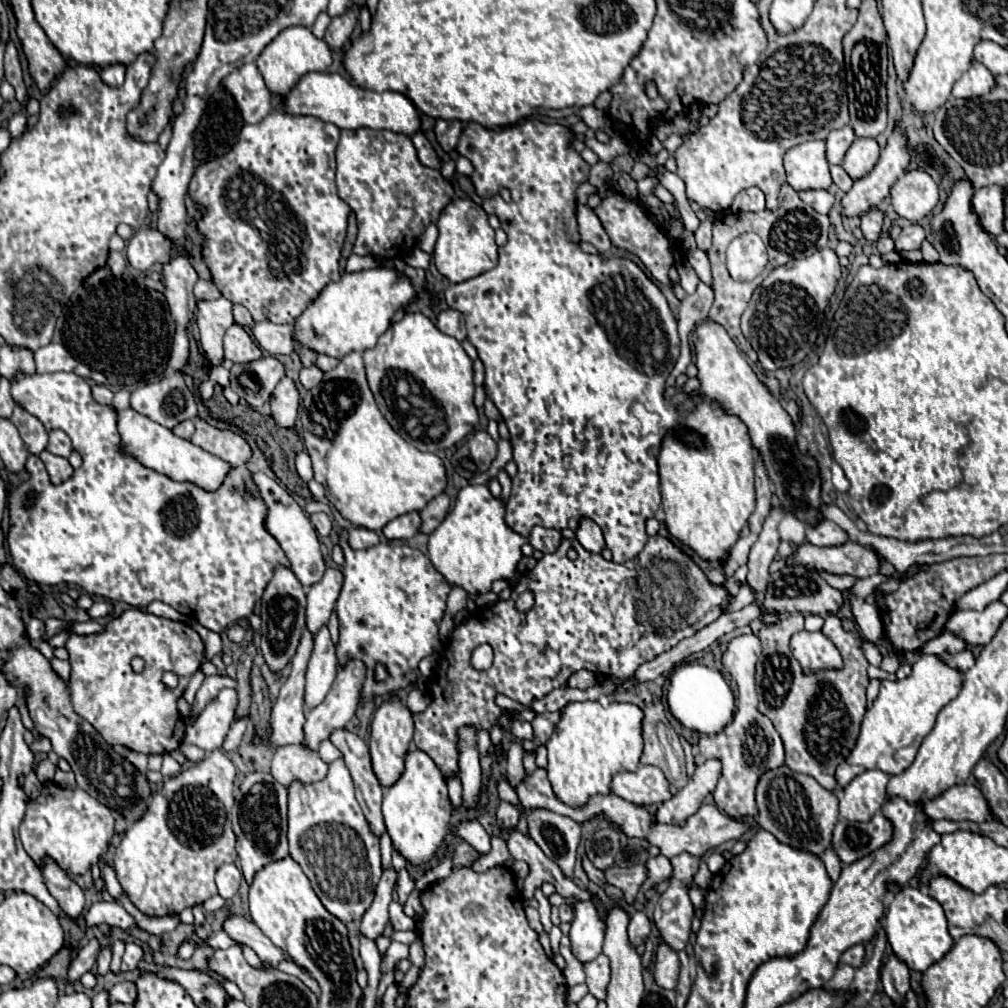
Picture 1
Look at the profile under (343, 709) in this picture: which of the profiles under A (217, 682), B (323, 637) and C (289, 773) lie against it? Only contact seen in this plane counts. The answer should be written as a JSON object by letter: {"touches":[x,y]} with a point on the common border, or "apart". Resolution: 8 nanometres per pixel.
{"A":"apart","B":{"touches":[327,692]},"C":{"touches":[308,747]}}

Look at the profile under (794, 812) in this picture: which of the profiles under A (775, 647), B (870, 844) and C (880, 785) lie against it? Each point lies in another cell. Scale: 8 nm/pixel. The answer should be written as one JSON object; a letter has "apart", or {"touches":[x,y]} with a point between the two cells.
{"A":{"touches":[810,776]},"B":{"touches":[832,832]},"C":{"touches":[838,806]}}

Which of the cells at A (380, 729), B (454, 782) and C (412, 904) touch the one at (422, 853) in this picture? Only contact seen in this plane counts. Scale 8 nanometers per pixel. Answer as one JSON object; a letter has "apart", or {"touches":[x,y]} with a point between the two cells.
{"A":{"touches":[403,768]},"B":{"touches":[448,793]},"C":"apart"}

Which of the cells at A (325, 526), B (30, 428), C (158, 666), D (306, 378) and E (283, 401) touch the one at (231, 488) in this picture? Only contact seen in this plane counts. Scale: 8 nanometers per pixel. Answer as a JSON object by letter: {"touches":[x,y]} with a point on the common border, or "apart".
{"A":"apart","B":{"touches":[33,415]},"C":{"touches":[135,607]},"D":"apart","E":"apart"}

